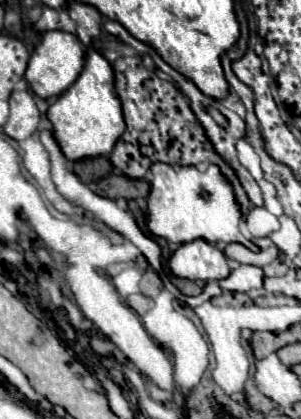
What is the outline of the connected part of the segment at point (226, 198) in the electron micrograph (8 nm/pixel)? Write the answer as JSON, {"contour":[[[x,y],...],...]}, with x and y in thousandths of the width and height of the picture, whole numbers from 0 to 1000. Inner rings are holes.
{"contour":[[[502,394],[502,461],[488,484],[488,542],[508,561],[555,570],[561,580],[628,580],[648,570],[681,570],[694,580],[807,580],[814,589],[854,599],[860,589],[814,570],[787,551],[787,527],[801,513],[801,489],[787,484],[767,432],[734,413],[721,394],[694,394],[681,408],[661,408],[648,394]],[[661,456],[688,456],[694,475],[681,480]]]}

